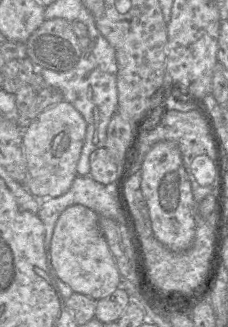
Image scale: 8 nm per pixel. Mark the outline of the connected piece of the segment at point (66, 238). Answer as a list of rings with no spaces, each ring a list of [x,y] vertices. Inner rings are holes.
[[[71,205],[60,214],[53,231],[50,254],[57,276],[74,293],[97,301],[120,287],[121,277],[100,229],[99,215],[84,205]]]

